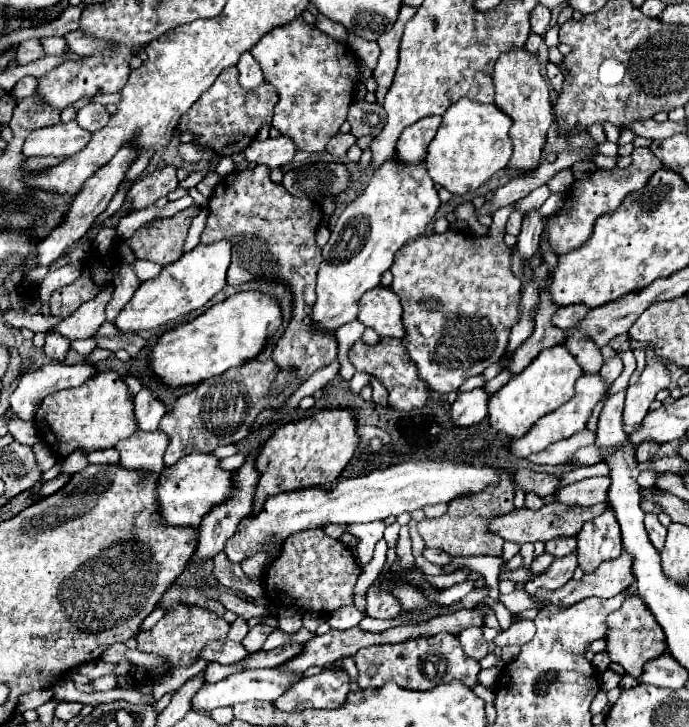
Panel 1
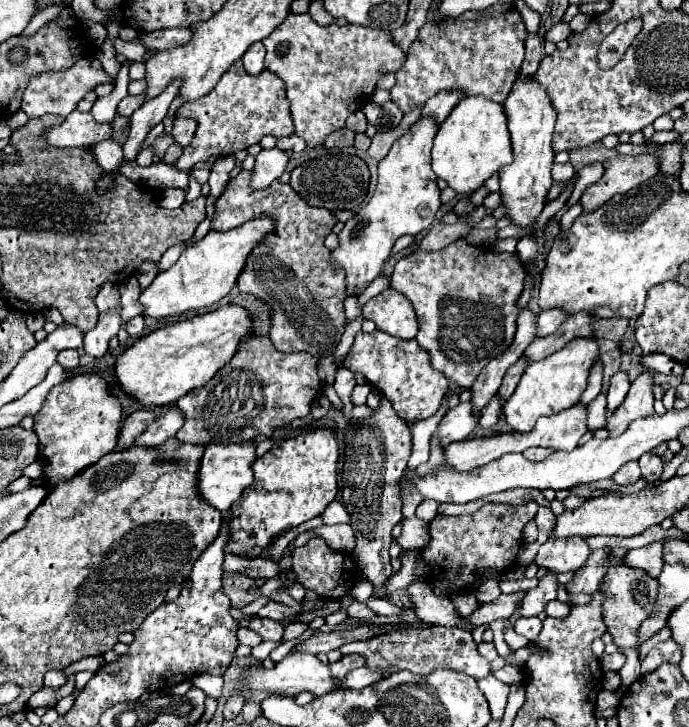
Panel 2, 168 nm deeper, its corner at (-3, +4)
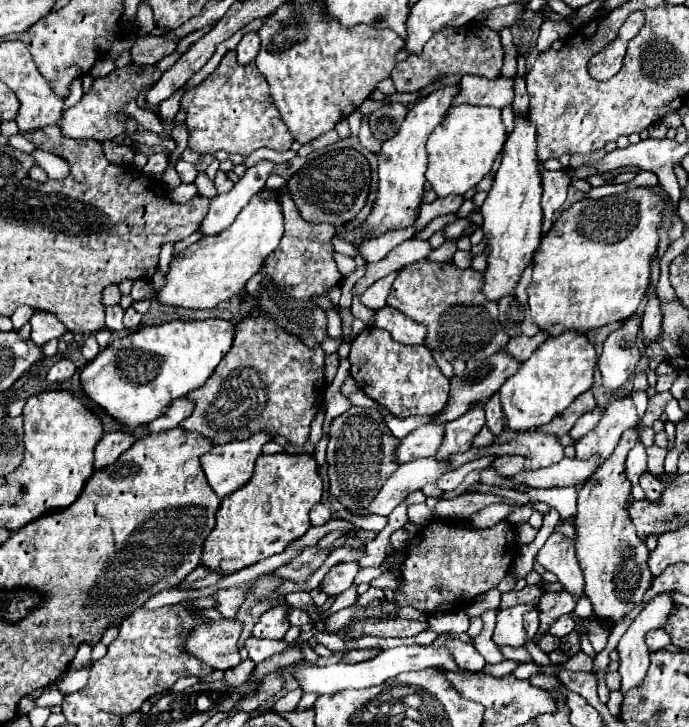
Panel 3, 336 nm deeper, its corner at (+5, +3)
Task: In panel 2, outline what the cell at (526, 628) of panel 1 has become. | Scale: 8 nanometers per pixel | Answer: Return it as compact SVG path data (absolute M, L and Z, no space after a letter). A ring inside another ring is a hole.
M521 618L521 620L515 622L515 632L525 636L529 642L533 642L533 640L537 640L537 636L541 632L541 626L543 624L541 624L539 618Z

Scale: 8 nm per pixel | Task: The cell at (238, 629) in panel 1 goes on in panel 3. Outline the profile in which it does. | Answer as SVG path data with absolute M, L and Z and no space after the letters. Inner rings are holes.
M249 637L245 641L245 649L249 653L249 659L253 659L255 663L269 659L271 655L283 651L285 647L287 647L285 641L271 641L271 639L257 639L257 637Z

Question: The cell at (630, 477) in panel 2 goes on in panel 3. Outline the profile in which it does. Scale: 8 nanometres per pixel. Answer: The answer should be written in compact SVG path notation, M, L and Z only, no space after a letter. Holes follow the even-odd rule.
M637 443L629 455L627 455L627 461L625 461L625 475L627 479L631 481L631 485L637 485L639 481L639 475L647 471L647 455L645 455L645 447L643 443Z

